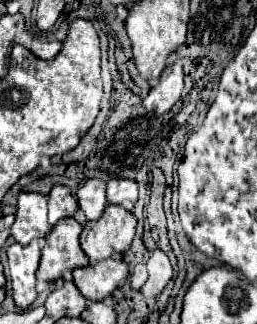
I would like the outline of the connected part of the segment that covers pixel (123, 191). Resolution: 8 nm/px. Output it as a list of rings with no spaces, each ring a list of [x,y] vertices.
[[[112,179],[108,181],[106,197],[114,205],[132,209],[132,205],[138,201],[138,183],[134,179]]]

